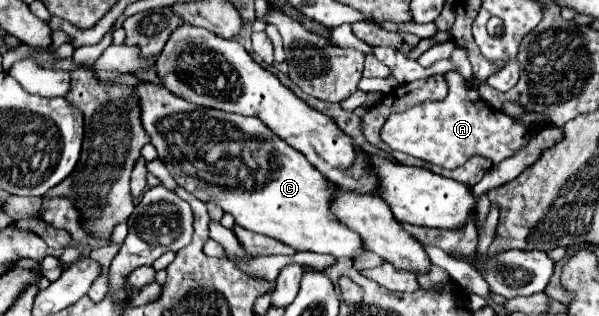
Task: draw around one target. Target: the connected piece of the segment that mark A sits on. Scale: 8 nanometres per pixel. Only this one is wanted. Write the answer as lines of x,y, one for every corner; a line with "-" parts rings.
448,72
448,82
450,92
444,100
426,100
404,112
390,114
380,130
380,136
392,150
410,154
446,170
454,170
466,164
472,156
486,156
492,164
500,164
528,142
528,130
522,124
516,124
510,116
484,104
476,88
468,86
458,72

